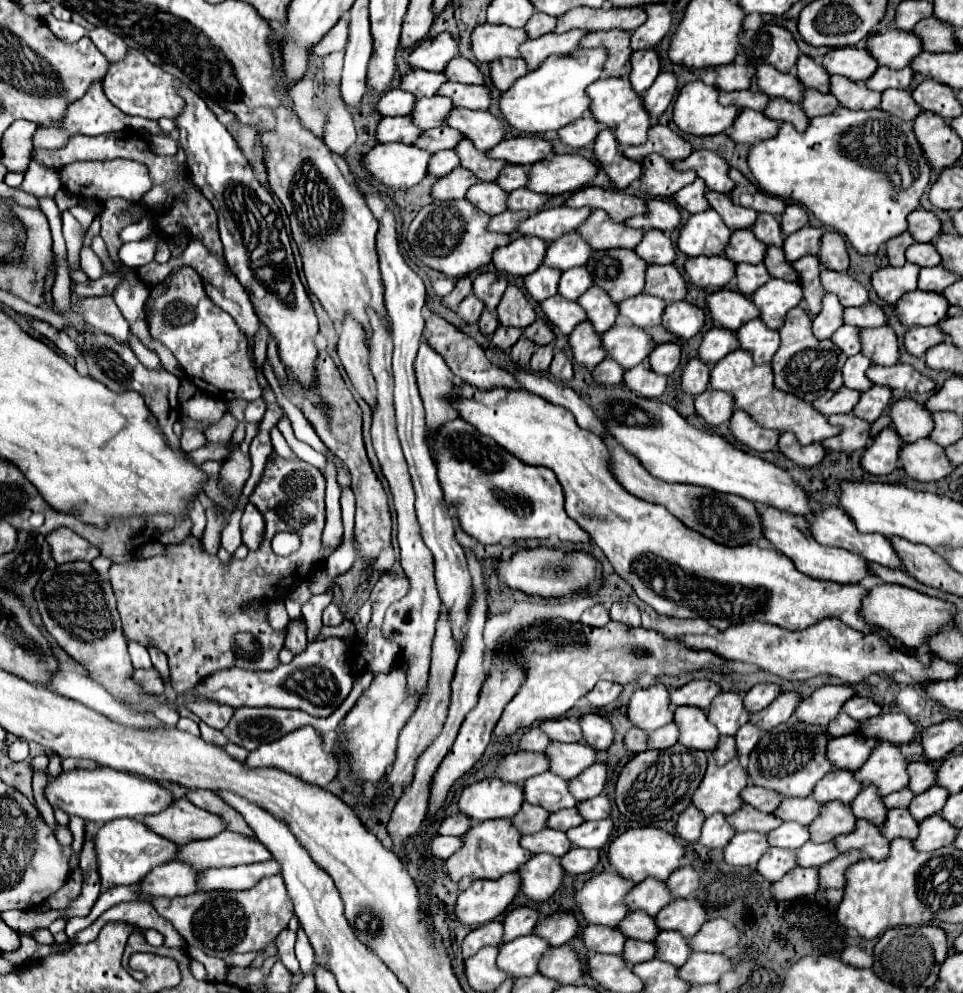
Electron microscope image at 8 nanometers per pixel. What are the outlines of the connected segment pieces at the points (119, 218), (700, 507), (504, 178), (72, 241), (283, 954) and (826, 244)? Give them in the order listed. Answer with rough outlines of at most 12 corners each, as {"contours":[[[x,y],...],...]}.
{"contours":[[[107,200],[101,238],[107,240],[115,264],[123,244],[117,234],[131,224],[125,200]],[[615,446],[613,474],[723,546],[763,538],[753,502],[649,476]],[[505,164],[495,180],[505,192],[527,184],[525,166]],[[65,210],[68,261],[81,270],[85,228]],[[281,930],[275,938],[277,956],[291,974],[299,972],[295,932]],[[833,230],[821,238],[817,258],[825,268],[849,268],[847,246]]]}

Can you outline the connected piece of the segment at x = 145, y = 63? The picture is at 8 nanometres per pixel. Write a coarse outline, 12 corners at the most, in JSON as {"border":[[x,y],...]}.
{"border":[[143,52],[111,64],[107,98],[149,120],[177,118],[181,82]]}

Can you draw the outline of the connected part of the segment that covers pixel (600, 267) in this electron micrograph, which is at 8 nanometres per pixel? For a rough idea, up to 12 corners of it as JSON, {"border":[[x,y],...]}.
{"border":[[625,248],[593,252],[593,284],[617,304],[643,292],[647,264]]}

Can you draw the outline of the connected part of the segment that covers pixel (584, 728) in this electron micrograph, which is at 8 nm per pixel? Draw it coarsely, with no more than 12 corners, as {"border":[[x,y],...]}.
{"border":[[599,714],[579,716],[583,742],[607,750],[613,726]]}

